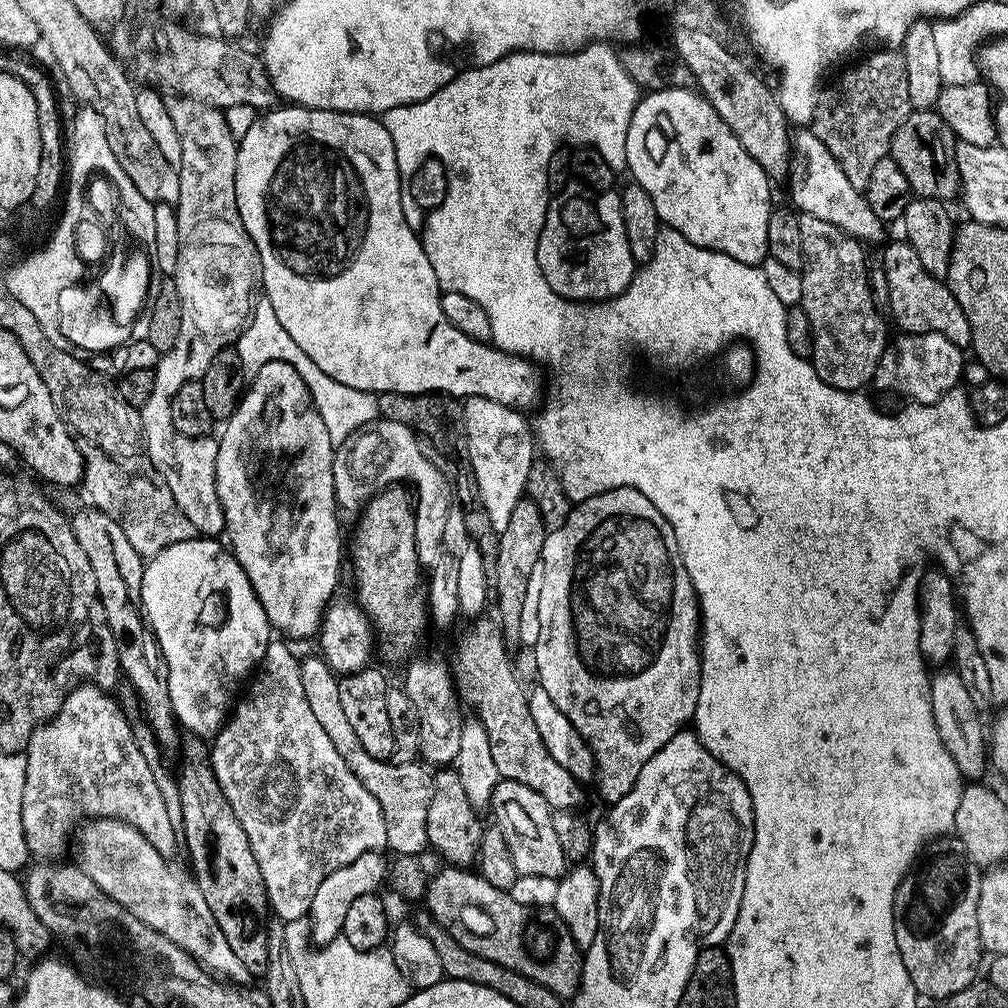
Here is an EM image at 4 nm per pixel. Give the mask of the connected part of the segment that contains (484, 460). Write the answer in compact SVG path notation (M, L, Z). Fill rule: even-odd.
M470 396L463 401L464 405L464 438L466 441L466 457L468 464L472 467L472 476L476 479L476 492L480 495L478 501L482 509L483 519L488 519L488 524L493 528L493 533L500 533L506 530L510 523L510 514L514 511L514 506L525 499L526 478L530 474L530 466L534 459L534 432L523 420L521 413L517 409L503 404L502 402L490 402L490 398L481 396Z

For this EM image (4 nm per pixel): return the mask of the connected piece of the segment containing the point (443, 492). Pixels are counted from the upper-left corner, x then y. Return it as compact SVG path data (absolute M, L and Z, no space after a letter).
M377 418L372 420L368 424L363 424L358 430L354 430L354 434L350 434L342 441L340 444L335 445L334 451L332 453L332 473L334 474L334 490L336 491L336 507L337 509L343 510L344 508L348 512L357 513L360 509L363 509L364 505L376 495L377 492L383 492L385 488L390 488L393 486L408 485L413 484L416 487L416 496L414 492L414 511L416 514L416 553L420 559L421 565L424 566L434 566L438 562L438 558L442 554L444 549L444 535L446 534L446 510L448 509L450 503L450 497L448 497L448 484L444 481L446 478L445 473L440 470L435 463L427 460L426 456L422 454L419 450L420 440L418 439L415 432L411 428L402 426L402 422L394 422L393 420L386 420L383 418Z

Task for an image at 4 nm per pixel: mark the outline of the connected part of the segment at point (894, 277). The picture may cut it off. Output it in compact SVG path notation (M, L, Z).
M897 238L893 244L887 244L883 245L884 292L888 296L892 320L901 328L899 331L904 334L942 334L942 338L950 338L954 346L967 349L972 342L970 322L966 322L966 314L962 314L962 306L958 306L947 283L922 266L914 246L910 246L907 240Z

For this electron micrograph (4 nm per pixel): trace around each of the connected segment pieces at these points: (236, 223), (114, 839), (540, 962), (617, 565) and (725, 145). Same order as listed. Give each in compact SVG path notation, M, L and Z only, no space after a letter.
M172 98L168 100L168 109L170 110L170 118L174 118L174 130L178 130L178 138L182 138L182 162L178 166L180 174L180 197L175 204L176 221L178 222L178 262L174 279L176 289L178 290L178 302L182 306L182 326L178 330L178 342L174 342L174 346L170 346L168 352L161 355L160 361L156 363L154 369L154 390L150 393L150 398L146 398L144 405L138 409L140 413L140 421L142 422L142 434L144 435L144 451L146 453L147 463L151 464L153 469L166 480L166 485L170 486L170 491L174 494L174 500L178 504L179 510L190 518L191 525L194 530L204 538L216 538L224 532L224 511L220 505L218 498L218 486L216 485L216 463L218 462L218 446L219 439L207 436L187 436L186 434L178 434L178 430L174 430L174 418L170 418L170 406L174 402L174 394L178 394L178 390L182 390L182 386L191 380L203 381L206 370L210 370L210 362L214 362L214 358L224 348L235 345L237 338L241 332L245 331L246 325L252 314L252 305L254 303L254 295L252 291L258 288L258 269L260 266L260 256L256 253L254 242L246 234L246 230L242 226L242 218L238 214L238 202L236 201L236 191L234 190L234 174L236 173L236 149L238 141L232 136L229 126L227 126L226 118L223 111L219 108L212 108L210 105L204 105L202 102L192 101L183 98Z
M92 818L79 825L78 836L79 832L80 849L76 852L75 863L105 894L114 898L114 902L118 902L130 914L134 914L134 918L146 922L146 926L158 930L158 934L170 938L170 942L174 942L174 946L178 946L186 954L193 956L202 965L205 972L210 972L225 982L231 981L236 986L244 986L249 983L250 973L246 970L246 966L242 966L242 962L238 962L234 950L230 950L230 946L226 942L226 934L222 934L214 914L210 914L210 906L206 906L206 902L202 898L202 890L198 890L195 877L187 867L179 868L176 864L168 864L172 863L169 857L154 850L154 846L150 846L150 842L146 842L146 838L139 830L121 820Z
M444 866L434 874L423 903L426 910L444 929L470 954L478 954L483 960L498 962L498 966L506 966L542 986L546 986L558 998L571 998L580 988L580 969L582 967L582 950L574 942L566 922L555 908L531 908L522 906L522 902L514 902L511 891L490 886L475 871L464 866Z
M611 488L597 496L591 496L579 501L573 507L572 513L558 526L558 530L547 533L544 545L540 551L539 570L542 574L542 594L538 594L538 642L534 646L536 652L536 672L540 675L539 687L550 694L554 706L570 718L574 730L582 734L592 752L594 761L594 785L605 800L605 805L616 804L638 782L638 774L676 732L685 727L684 724L696 715L696 703L700 693L700 606L696 598L696 591L690 582L690 574L686 574L686 566L680 557L678 542L674 538L674 530L670 522L642 494L633 488Z
M667 88L641 95L630 118L630 130L626 130L626 142L622 145L624 160L632 171L631 179L641 184L654 202L661 225L678 230L682 238L694 242L694 246L709 248L760 266L768 256L766 226L770 222L773 206L770 200L773 185L768 176L746 154L742 142L734 138L730 126L718 118L714 106L691 88Z

